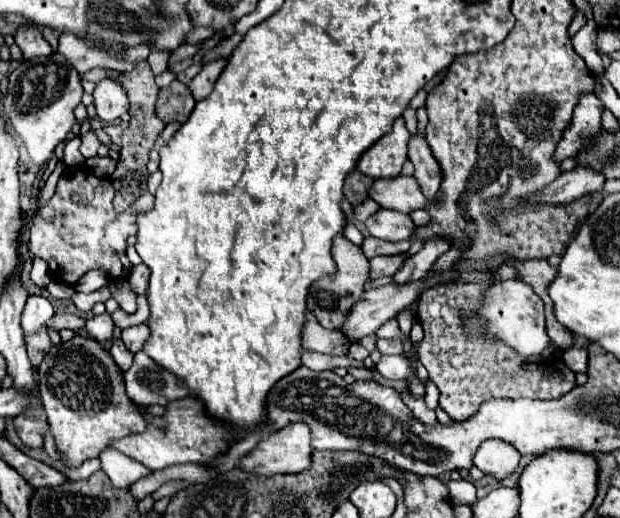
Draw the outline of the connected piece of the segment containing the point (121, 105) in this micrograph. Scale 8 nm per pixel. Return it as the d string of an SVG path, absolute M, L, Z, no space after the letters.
M105 79L101 83L97 83L95 91L95 107L97 107L97 115L101 121L111 123L117 117L121 117L123 113L129 111L129 101L127 101L127 93L123 91L123 87L119 83L115 83L113 79Z

